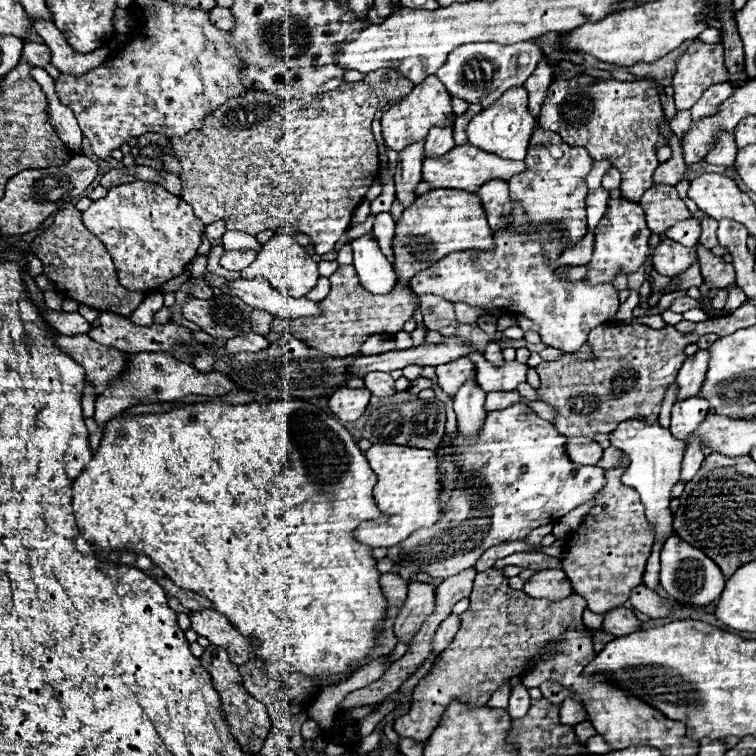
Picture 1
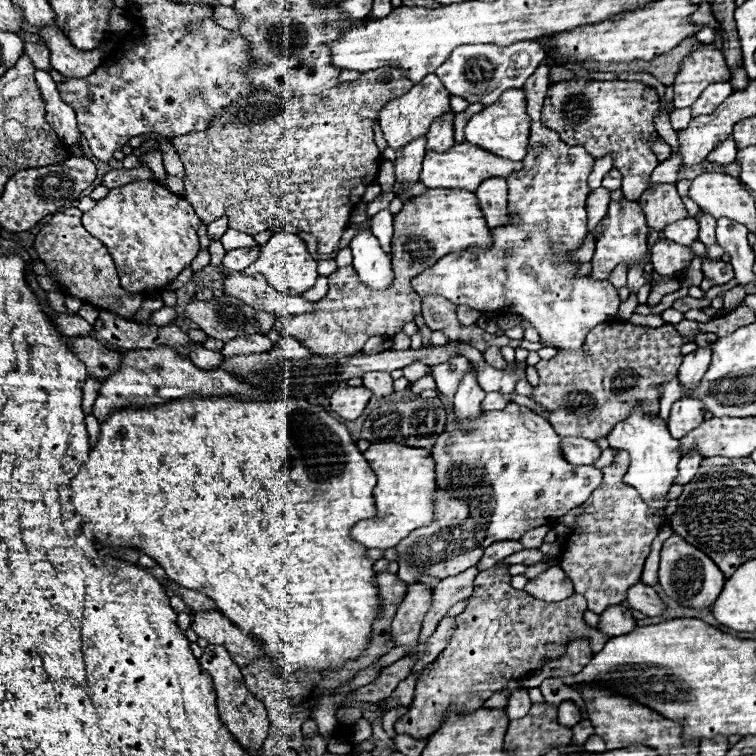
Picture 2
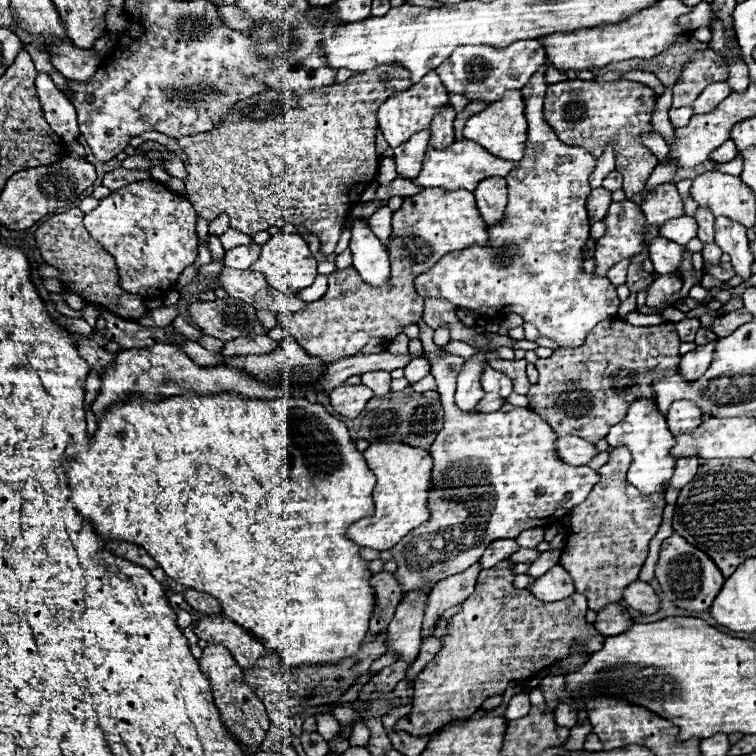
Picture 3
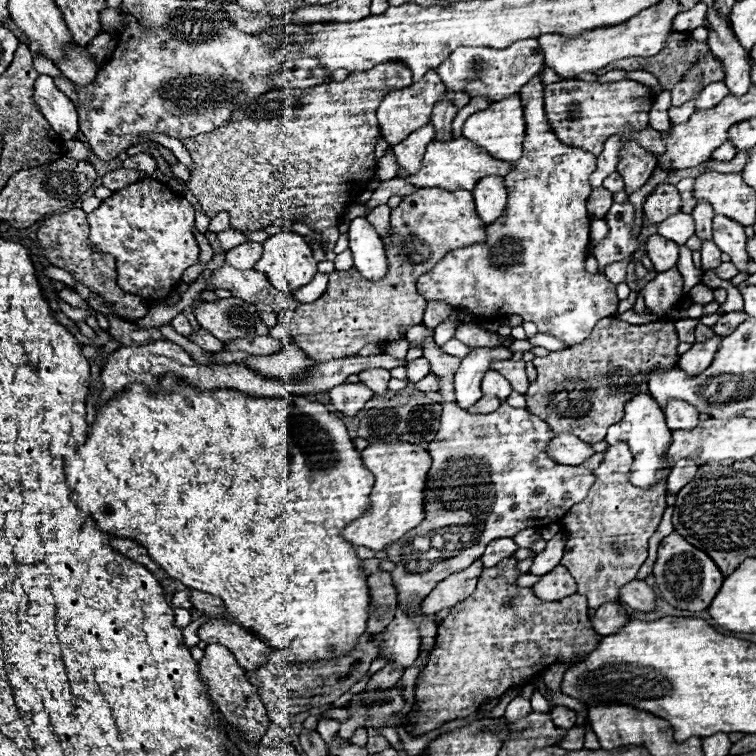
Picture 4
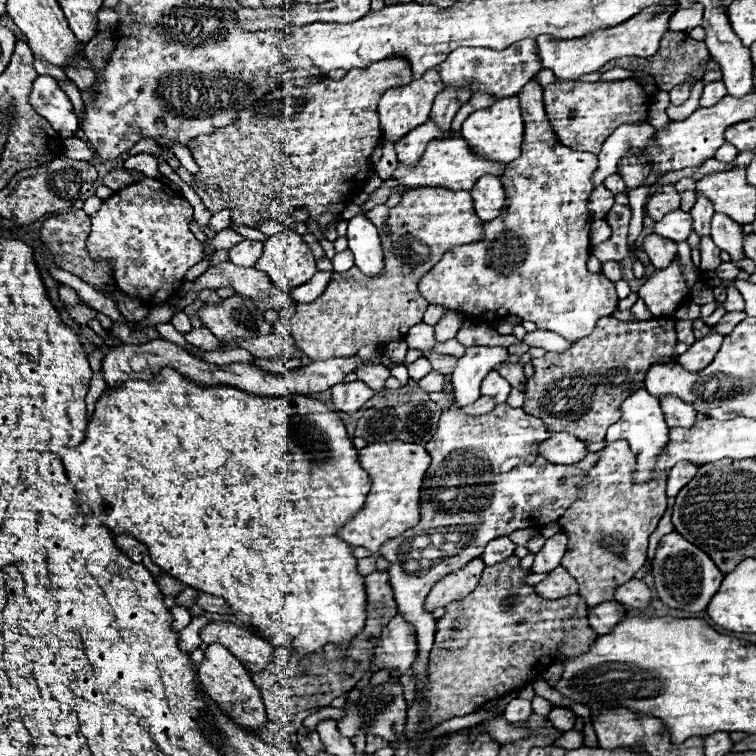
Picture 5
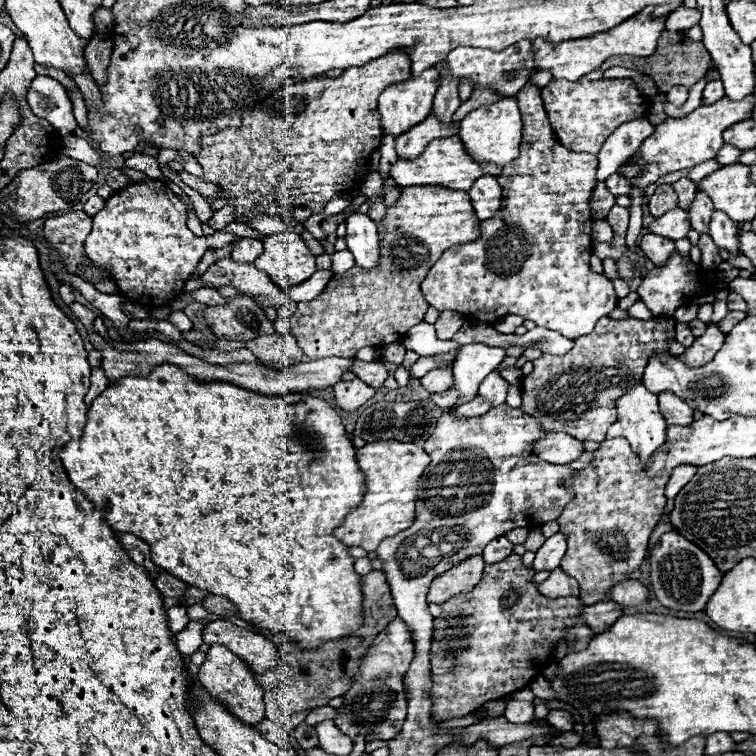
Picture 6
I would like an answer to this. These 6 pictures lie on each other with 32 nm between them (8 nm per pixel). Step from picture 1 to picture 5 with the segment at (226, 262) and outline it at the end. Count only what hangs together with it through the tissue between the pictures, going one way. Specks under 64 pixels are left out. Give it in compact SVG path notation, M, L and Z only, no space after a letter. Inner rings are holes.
M242 240L240 244L230 248L230 262L238 266L254 266L254 262L260 258L262 252L262 242L256 240Z

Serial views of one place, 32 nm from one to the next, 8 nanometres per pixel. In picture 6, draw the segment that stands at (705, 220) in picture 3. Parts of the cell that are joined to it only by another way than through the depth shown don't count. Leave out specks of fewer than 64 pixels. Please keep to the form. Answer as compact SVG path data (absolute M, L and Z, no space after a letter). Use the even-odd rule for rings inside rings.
M696 190L696 196L694 196L690 208L686 210L688 216L690 216L690 226L696 232L706 234L708 232L708 224L710 224L710 216L712 216L712 210L714 210L712 200L704 192Z

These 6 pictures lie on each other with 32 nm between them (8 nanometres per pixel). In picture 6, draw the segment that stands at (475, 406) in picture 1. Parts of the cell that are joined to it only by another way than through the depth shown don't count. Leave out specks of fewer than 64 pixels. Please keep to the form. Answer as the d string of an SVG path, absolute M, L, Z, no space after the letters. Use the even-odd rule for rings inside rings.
M464 344L456 354L454 364L454 386L460 392L458 404L474 400L478 396L478 386L502 360L504 348L494 348L488 344Z

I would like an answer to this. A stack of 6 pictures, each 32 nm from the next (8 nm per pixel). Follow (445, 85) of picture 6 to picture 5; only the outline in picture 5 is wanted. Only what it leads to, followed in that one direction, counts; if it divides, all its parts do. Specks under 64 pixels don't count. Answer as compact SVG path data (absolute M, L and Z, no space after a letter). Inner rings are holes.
M448 84L440 90L440 94L434 100L434 108L432 108L432 120L436 120L436 124L446 130L450 128L450 122L454 118L454 114L458 112L460 104L456 98L456 88L448 88Z

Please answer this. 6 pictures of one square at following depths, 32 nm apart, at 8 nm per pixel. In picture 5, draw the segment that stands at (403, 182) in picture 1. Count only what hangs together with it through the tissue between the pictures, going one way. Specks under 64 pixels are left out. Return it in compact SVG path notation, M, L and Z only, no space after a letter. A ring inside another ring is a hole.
M428 120L428 122L424 122L420 128L414 128L412 132L408 132L406 136L402 136L402 138L394 144L396 154L398 154L398 160L400 160L402 164L416 164L416 162L420 160L420 156L424 154L426 144L428 144L430 140L434 140L434 138L440 138L440 134L444 134L444 136L454 136L452 130L448 130L448 132L440 130L434 120Z

